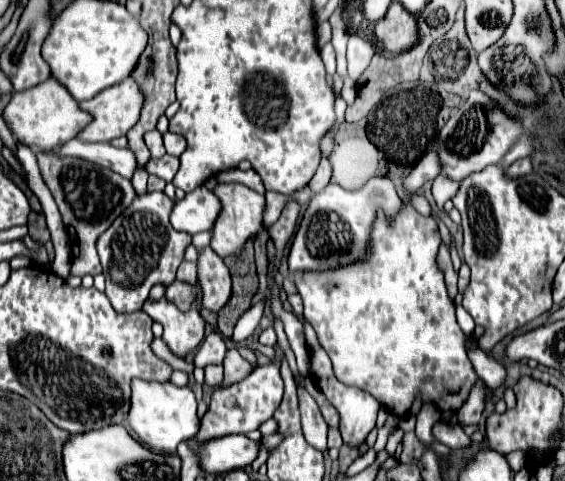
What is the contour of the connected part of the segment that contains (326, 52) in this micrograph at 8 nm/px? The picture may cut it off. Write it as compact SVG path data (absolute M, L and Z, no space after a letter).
M325 43L321 47L321 57L323 57L323 63L325 63L325 69L329 75L335 75L335 49L331 43Z

